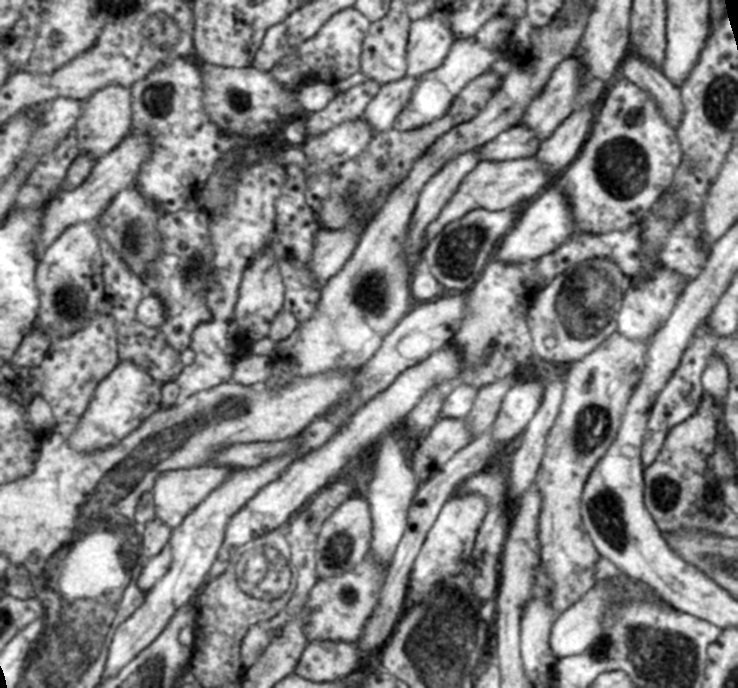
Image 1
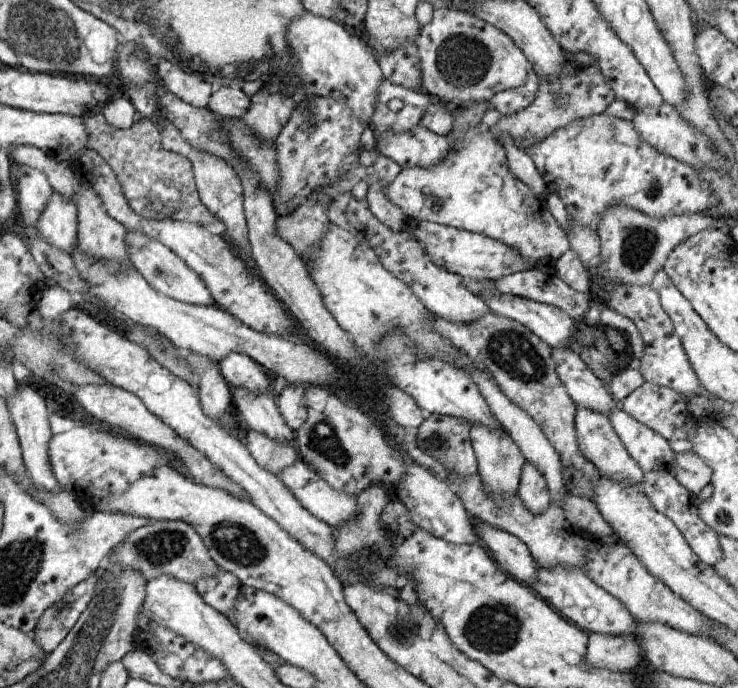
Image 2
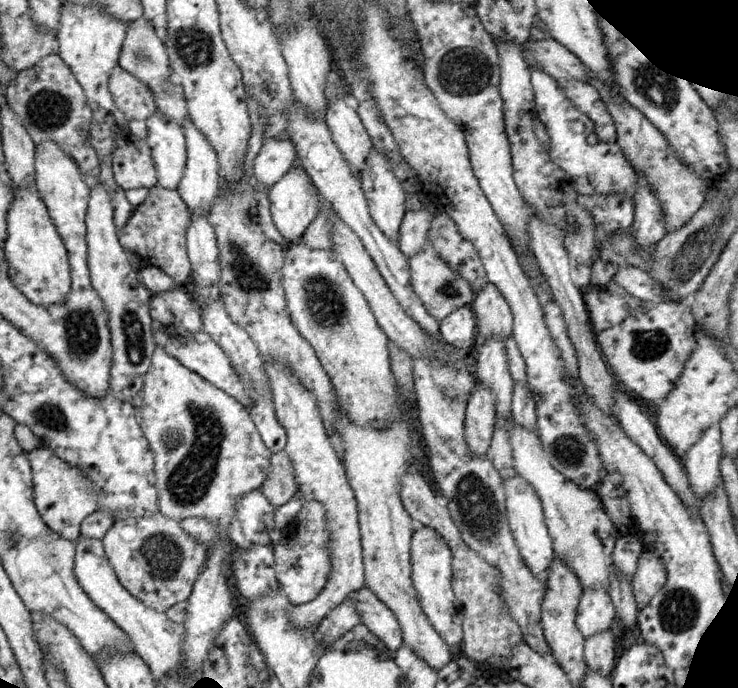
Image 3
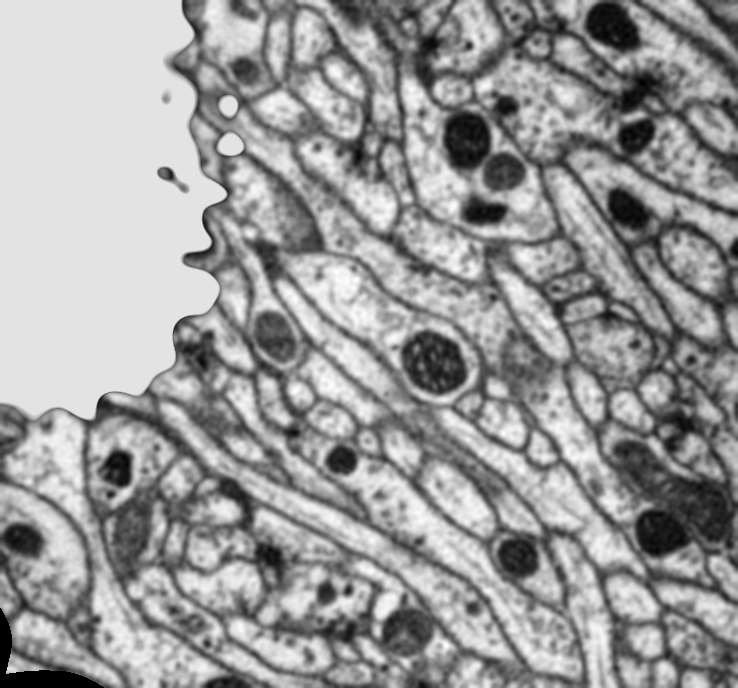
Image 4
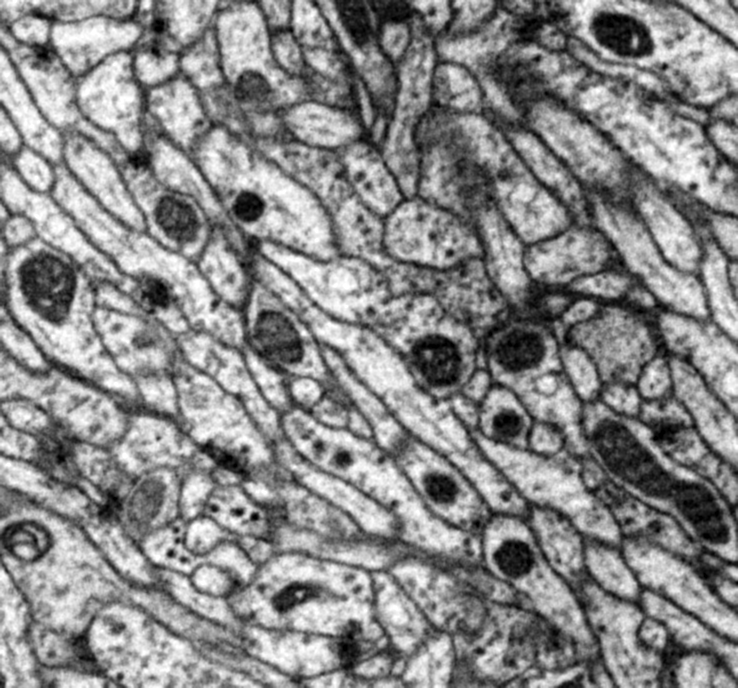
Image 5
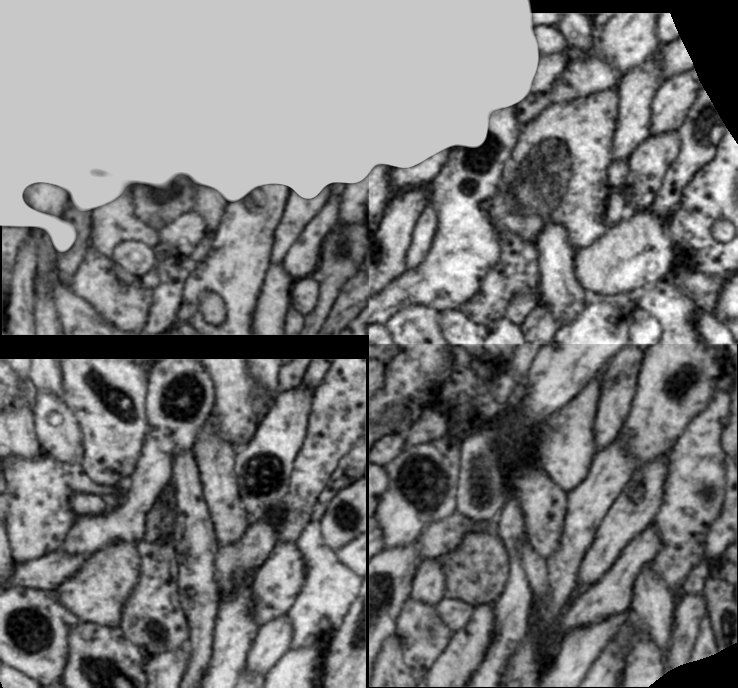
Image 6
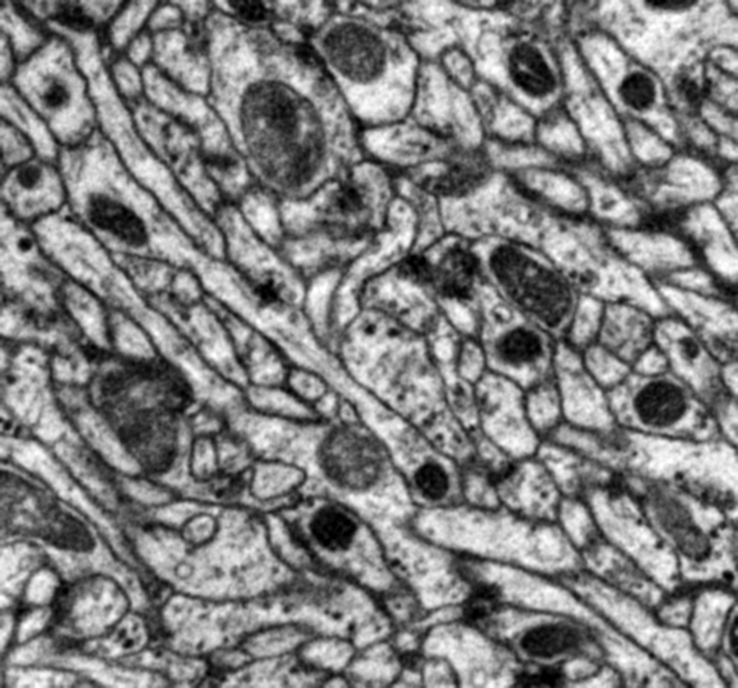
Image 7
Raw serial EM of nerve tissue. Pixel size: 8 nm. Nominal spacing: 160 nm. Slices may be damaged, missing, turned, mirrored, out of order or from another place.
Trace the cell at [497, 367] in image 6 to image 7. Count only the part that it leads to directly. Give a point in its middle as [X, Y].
[392, 246]

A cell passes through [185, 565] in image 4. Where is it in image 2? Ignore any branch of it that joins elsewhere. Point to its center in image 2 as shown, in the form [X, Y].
[265, 620]

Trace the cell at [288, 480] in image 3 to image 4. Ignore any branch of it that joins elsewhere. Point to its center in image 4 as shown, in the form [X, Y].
[391, 159]

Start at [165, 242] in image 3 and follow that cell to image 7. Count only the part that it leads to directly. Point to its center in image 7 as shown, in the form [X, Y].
[628, 332]

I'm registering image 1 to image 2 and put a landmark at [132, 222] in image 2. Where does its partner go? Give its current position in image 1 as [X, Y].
[295, 600]

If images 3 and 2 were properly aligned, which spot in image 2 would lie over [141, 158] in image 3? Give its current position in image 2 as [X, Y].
[656, 409]

